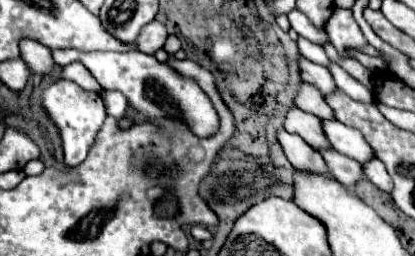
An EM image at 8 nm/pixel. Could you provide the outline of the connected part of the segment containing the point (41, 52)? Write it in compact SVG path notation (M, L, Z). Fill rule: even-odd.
M22 40L20 42L20 58L26 62L30 72L46 76L52 74L58 64L52 58L52 50L48 46L42 46L40 42L34 40Z

